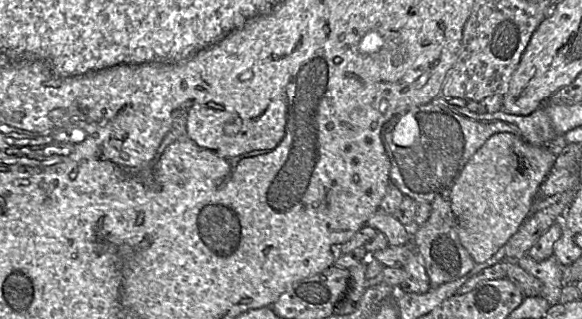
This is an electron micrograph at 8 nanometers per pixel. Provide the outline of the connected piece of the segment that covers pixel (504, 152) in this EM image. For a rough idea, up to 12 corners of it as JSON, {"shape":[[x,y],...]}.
{"shape":[[491,136],[447,195],[476,264],[519,230],[557,155]]}

